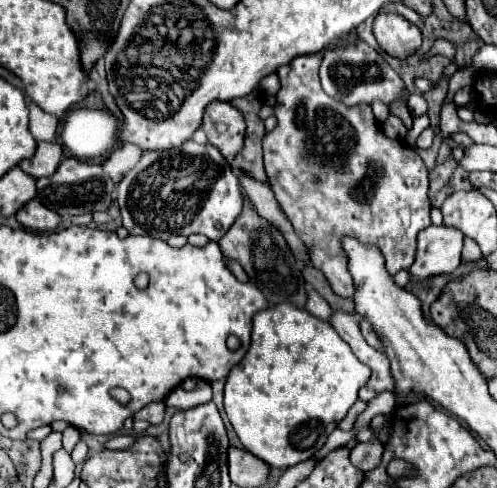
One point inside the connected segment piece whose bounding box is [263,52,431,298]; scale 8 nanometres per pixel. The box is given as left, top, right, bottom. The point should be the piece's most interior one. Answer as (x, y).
(334, 175)

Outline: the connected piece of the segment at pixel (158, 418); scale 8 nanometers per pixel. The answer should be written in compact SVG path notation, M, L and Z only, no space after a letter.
M153 402L145 408L141 408L141 412L133 414L133 420L147 420L149 424L157 426L163 422L163 414L165 414L165 404L163 402Z

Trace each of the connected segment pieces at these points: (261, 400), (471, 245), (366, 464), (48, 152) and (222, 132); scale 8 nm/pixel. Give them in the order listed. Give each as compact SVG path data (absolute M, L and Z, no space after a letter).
M275 304L253 316L251 346L243 360L229 372L225 382L225 412L241 444L273 468L289 468L315 456L327 436L355 404L359 388L371 370L361 364L349 344L341 340L329 322L323 322L293 304Z
M465 238L465 246L463 246L463 256L461 258L465 262L477 262L477 260L481 260L481 248L477 248L475 240Z
M373 436L371 442L359 442L353 450L351 450L351 462L361 468L363 472L369 470L369 468L375 468L381 460L381 454L383 454L383 444L379 442L377 436Z
M39 142L37 152L33 158L23 160L19 168L33 176L33 178L43 178L43 176L53 176L57 170L57 164L61 164L63 158L63 148L57 142Z
M213 102L209 104L209 108L205 108L205 116L203 116L203 124L201 128L207 134L207 140L219 148L219 152L231 160L241 148L243 148L243 138L245 138L245 120L241 120L241 112L237 112L235 106L231 106L229 102Z

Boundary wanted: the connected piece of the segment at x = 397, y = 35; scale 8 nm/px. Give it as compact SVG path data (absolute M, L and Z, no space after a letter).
M381 12L381 16L375 16L373 34L389 56L401 60L421 48L421 30L395 12Z

